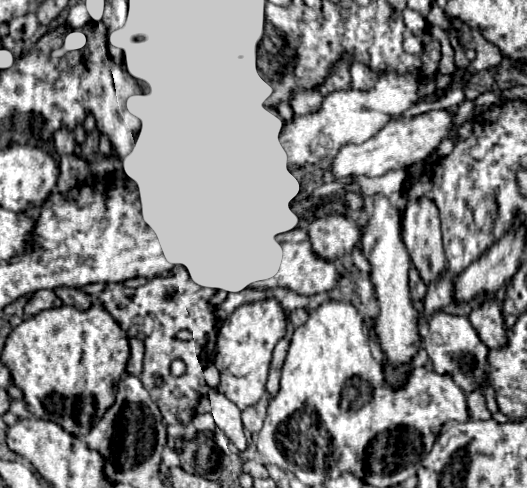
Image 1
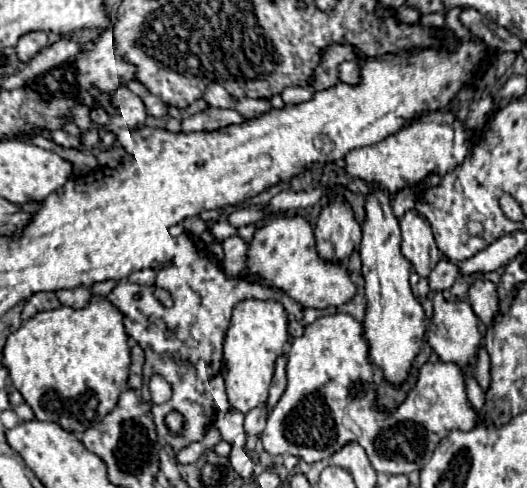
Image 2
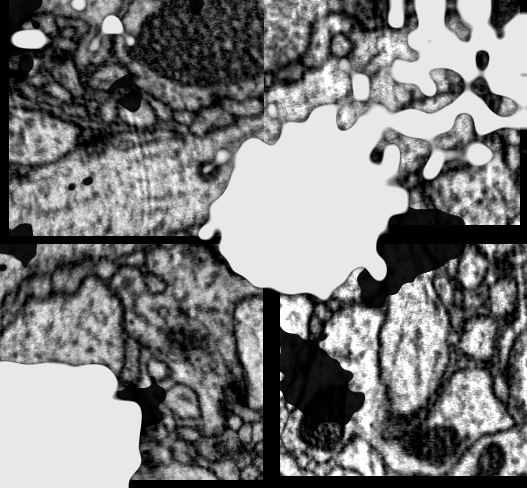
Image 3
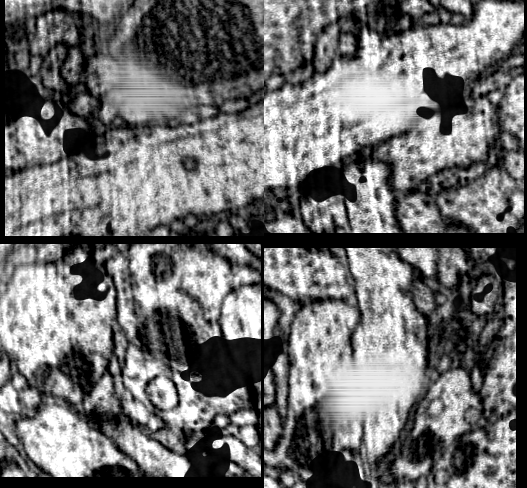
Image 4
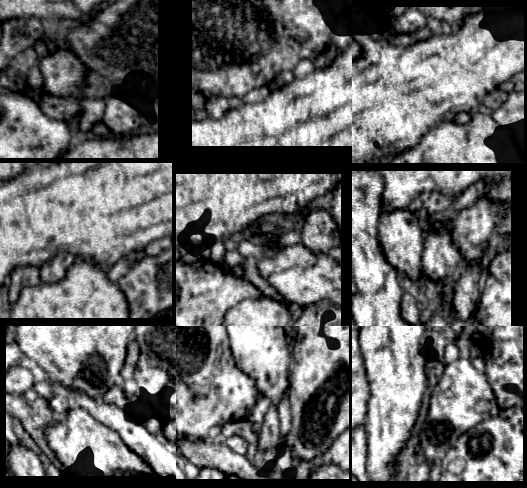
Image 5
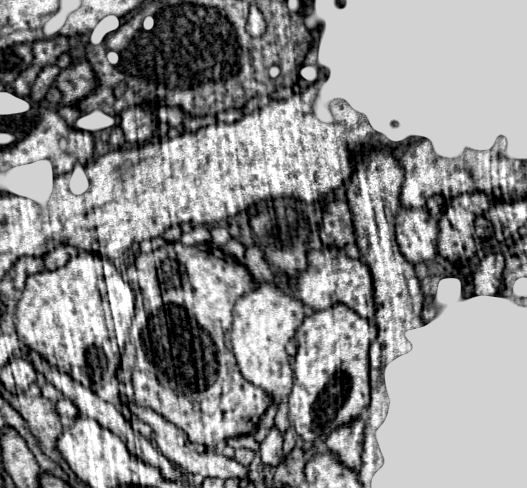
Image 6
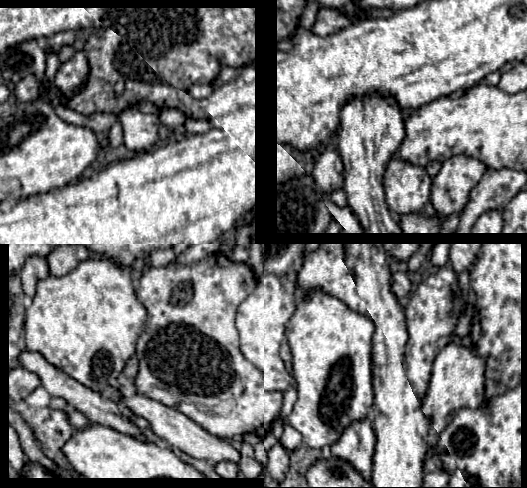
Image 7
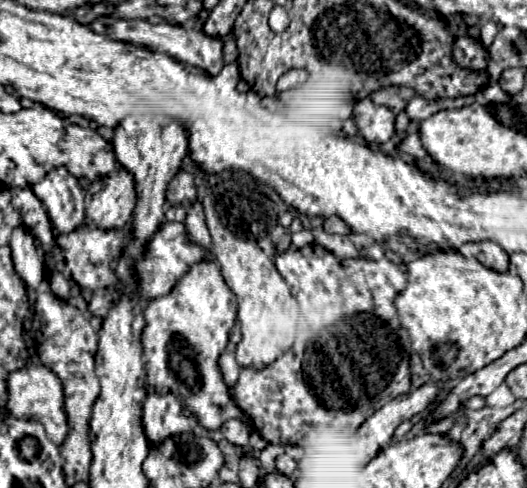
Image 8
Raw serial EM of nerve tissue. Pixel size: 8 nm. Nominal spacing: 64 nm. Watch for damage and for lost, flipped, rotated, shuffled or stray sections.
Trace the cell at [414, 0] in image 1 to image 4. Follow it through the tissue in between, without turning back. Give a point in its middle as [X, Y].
[414, 6]

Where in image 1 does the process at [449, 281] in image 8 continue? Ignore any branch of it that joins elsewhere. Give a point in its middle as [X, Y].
[67, 361]

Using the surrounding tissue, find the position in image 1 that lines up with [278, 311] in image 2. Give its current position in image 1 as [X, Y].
[276, 300]

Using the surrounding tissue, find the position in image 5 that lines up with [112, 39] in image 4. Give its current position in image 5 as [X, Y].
[87, 40]

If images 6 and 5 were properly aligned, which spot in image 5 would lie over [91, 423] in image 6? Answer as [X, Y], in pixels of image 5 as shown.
[90, 418]

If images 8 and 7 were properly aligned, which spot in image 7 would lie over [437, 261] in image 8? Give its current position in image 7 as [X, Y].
[109, 264]

